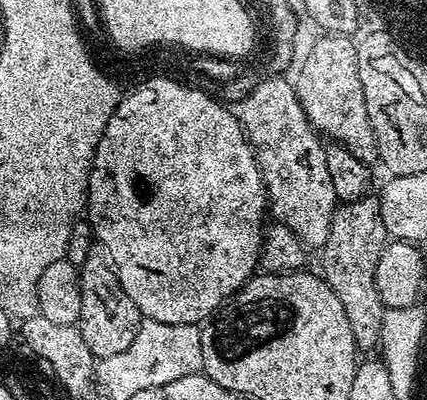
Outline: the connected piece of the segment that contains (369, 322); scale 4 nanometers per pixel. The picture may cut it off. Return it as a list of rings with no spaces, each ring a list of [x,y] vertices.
[[[368,195],[356,201],[342,202],[336,208],[329,239],[318,250],[319,269],[327,286],[341,299],[349,328],[353,331],[356,350],[378,350],[381,345],[381,327],[385,308],[381,295],[377,293],[377,259],[388,243],[387,228],[381,219],[379,198]]]

